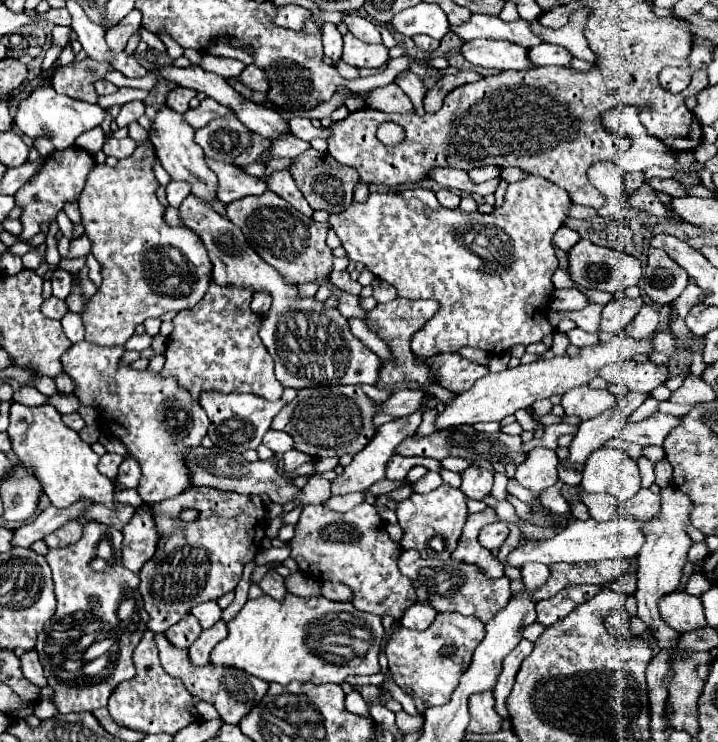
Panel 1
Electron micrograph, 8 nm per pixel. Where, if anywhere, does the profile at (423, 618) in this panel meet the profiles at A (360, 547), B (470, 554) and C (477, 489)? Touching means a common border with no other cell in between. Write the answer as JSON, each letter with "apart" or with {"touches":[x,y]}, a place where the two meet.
{"A":{"touches":[407,609]},"B":"apart","C":"apart"}

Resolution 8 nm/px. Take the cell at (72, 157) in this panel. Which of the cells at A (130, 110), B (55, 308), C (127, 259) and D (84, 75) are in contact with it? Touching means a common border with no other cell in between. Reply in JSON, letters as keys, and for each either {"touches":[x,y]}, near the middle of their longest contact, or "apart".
{"A":"apart","B":"apart","C":{"touches":[85,182]},"D":"apart"}

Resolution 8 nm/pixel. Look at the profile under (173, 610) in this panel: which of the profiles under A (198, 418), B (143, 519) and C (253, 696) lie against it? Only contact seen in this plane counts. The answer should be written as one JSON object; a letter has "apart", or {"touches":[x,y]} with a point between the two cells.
{"A":{"touches":[173,496]},"B":{"touches":[157,542]},"C":{"touches":[170,641]}}

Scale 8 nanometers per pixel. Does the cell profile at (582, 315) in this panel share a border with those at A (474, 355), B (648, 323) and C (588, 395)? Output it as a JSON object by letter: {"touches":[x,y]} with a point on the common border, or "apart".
{"A":"apart","B":"apart","C":"apart"}

